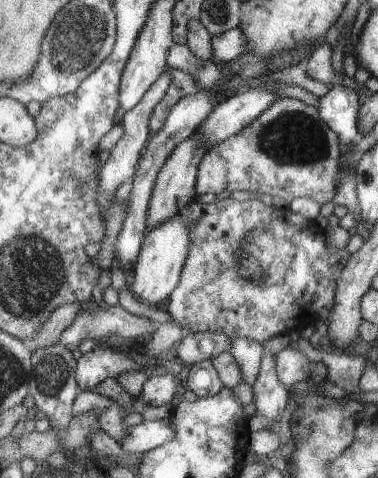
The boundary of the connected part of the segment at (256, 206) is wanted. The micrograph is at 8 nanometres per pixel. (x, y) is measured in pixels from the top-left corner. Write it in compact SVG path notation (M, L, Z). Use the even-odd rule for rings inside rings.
M226 197L208 204L193 202L185 205L180 214L186 215L186 222L190 226L189 253L187 253L186 260L182 266L180 280L170 293L168 303L166 304L166 311L180 328L187 328L189 333L200 333L203 331L220 332L230 339L245 337L247 340L260 343L262 340L267 340L267 338L272 336L289 334L295 330L301 330L307 325L313 325L318 318L322 318L324 322L326 321L330 310L333 309L334 294L337 292L337 280L341 276L343 265L349 261L350 255L347 256L344 249L329 254L327 248L325 248L323 232L319 230L315 220L305 220L303 215L289 210L288 207L276 208L273 205L266 206L253 198L236 201Z

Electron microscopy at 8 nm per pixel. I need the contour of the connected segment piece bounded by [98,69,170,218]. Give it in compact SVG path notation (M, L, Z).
M169 69L162 72L153 85L146 90L145 96L141 98L133 109L126 110L123 118L123 128L125 129L123 136L117 143L111 146L109 158L100 170L100 185L98 186L98 203L100 206L100 215L104 218L106 210L112 205L115 200L115 192L123 182L131 180L134 176L135 166L138 164L141 148L145 146L145 140L149 139L150 130L148 129L148 116L152 111L153 106L159 102L165 94L170 81Z

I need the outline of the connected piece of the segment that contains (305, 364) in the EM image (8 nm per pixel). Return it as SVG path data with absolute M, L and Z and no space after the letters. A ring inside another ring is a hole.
M289 346L277 352L274 358L274 366L277 368L279 381L286 387L307 379L313 369L313 363L309 362L295 348L289 348Z

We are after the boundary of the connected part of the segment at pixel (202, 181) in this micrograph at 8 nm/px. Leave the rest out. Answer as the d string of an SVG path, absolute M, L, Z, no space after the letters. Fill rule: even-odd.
M278 98L277 101L273 101L262 113L259 113L251 123L239 129L238 133L224 138L218 145L209 147L208 150L204 152L197 167L196 183L194 186L195 192L197 195L207 194L207 192L216 195L221 194L221 192L230 193L241 192L241 190L243 190L243 192L255 192L255 194L258 195L270 194L271 196L277 196L277 198L283 198L287 203L297 197L307 197L315 201L318 205L325 204L333 198L333 194L335 194L336 191L336 181L338 180L337 160L339 160L339 142L337 142L337 137L338 135L330 129L330 126L327 126L327 123L323 122L323 119L318 114L317 108L314 106L309 106L294 98Z

